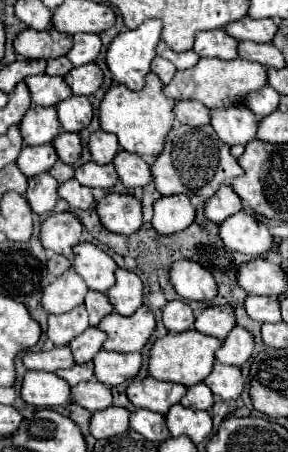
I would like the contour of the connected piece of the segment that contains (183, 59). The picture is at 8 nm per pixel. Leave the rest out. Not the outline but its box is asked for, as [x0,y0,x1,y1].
[157,41,199,69]

